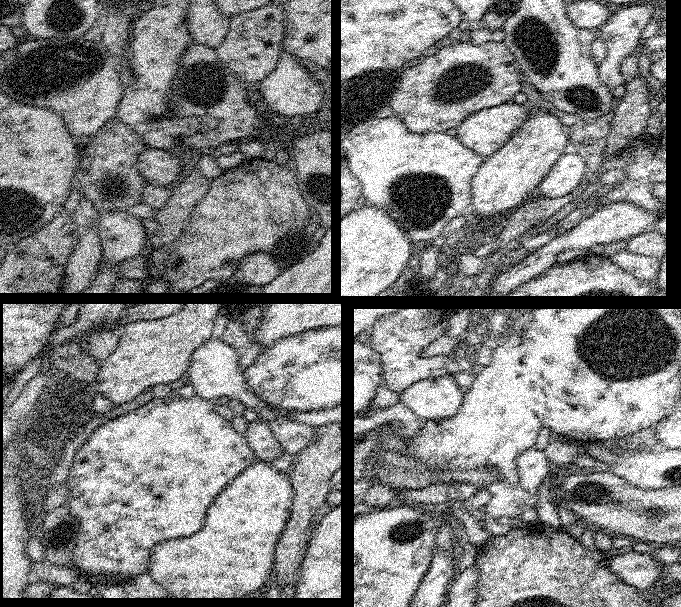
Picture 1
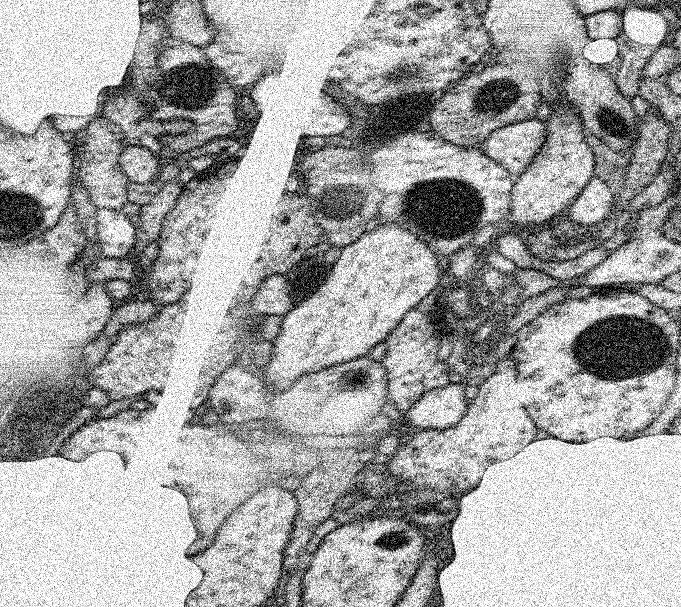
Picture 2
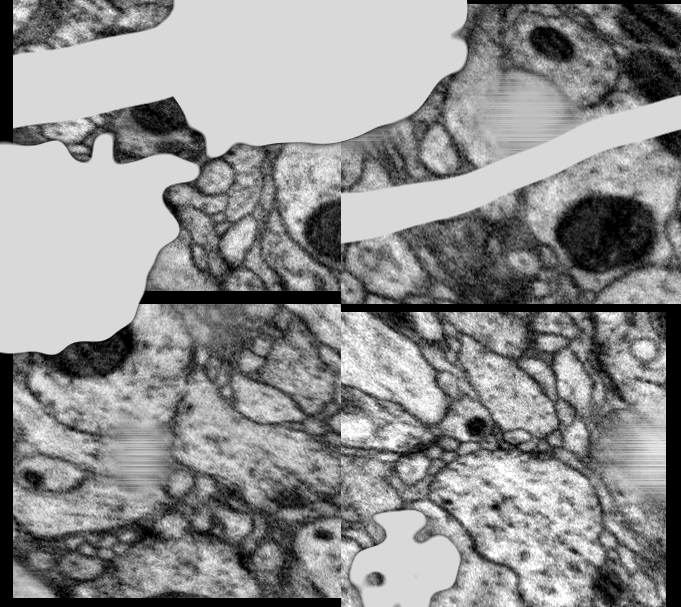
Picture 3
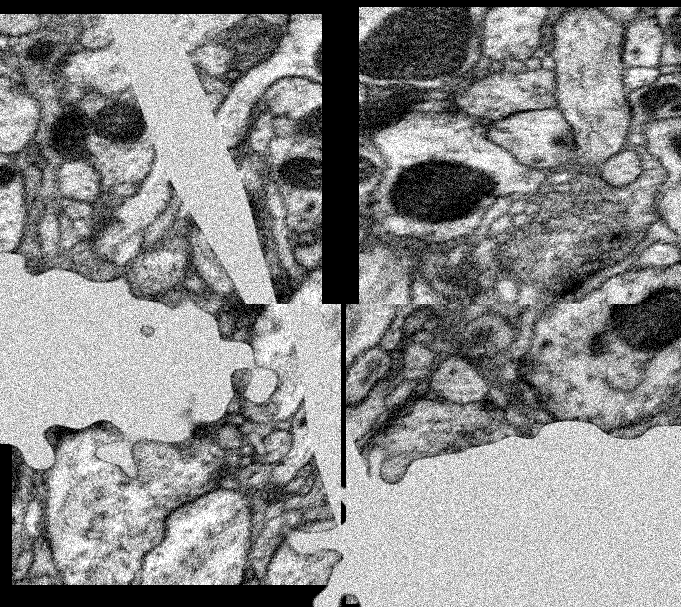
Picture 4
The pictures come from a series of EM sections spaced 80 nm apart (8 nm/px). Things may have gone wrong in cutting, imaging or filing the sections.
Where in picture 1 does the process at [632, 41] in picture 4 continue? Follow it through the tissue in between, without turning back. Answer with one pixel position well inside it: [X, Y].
[588, 14]

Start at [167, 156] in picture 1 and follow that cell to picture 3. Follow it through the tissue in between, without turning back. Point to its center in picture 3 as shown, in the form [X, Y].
[216, 177]

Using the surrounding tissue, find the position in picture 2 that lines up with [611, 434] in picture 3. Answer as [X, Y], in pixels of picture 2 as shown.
[39, 386]

